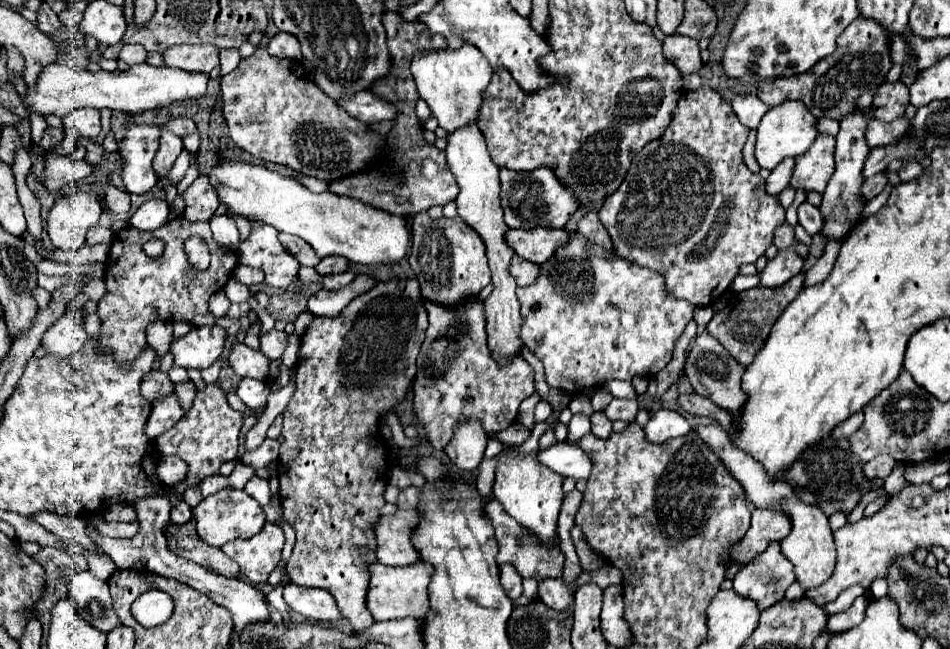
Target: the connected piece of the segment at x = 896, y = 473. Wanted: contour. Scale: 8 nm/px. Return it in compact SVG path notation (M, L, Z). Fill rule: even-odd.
M896 463L892 473L884 479L884 489L888 491L888 495L898 495L898 491L906 485L904 471L906 471L906 465L904 463Z

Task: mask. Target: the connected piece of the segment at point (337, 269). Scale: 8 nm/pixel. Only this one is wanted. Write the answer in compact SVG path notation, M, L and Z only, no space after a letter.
M324 257L324 259L316 265L316 271L318 271L320 275L344 273L344 271L348 271L348 265L350 265L350 261L342 259L342 257Z

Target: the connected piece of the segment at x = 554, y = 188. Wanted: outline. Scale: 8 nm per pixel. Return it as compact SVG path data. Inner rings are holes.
M500 167L500 183L502 183L502 207L504 221L510 229L532 229L532 227L564 227L570 215L578 209L578 201L562 187L562 183L554 177L550 167L536 167L532 171L514 171L508 167Z

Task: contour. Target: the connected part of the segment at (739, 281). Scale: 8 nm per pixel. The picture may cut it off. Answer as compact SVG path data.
M754 275L754 277L736 277L731 284L732 291L736 291L736 293L742 293L742 291L748 291L748 289L752 289L752 287L756 287L758 285L758 275Z

